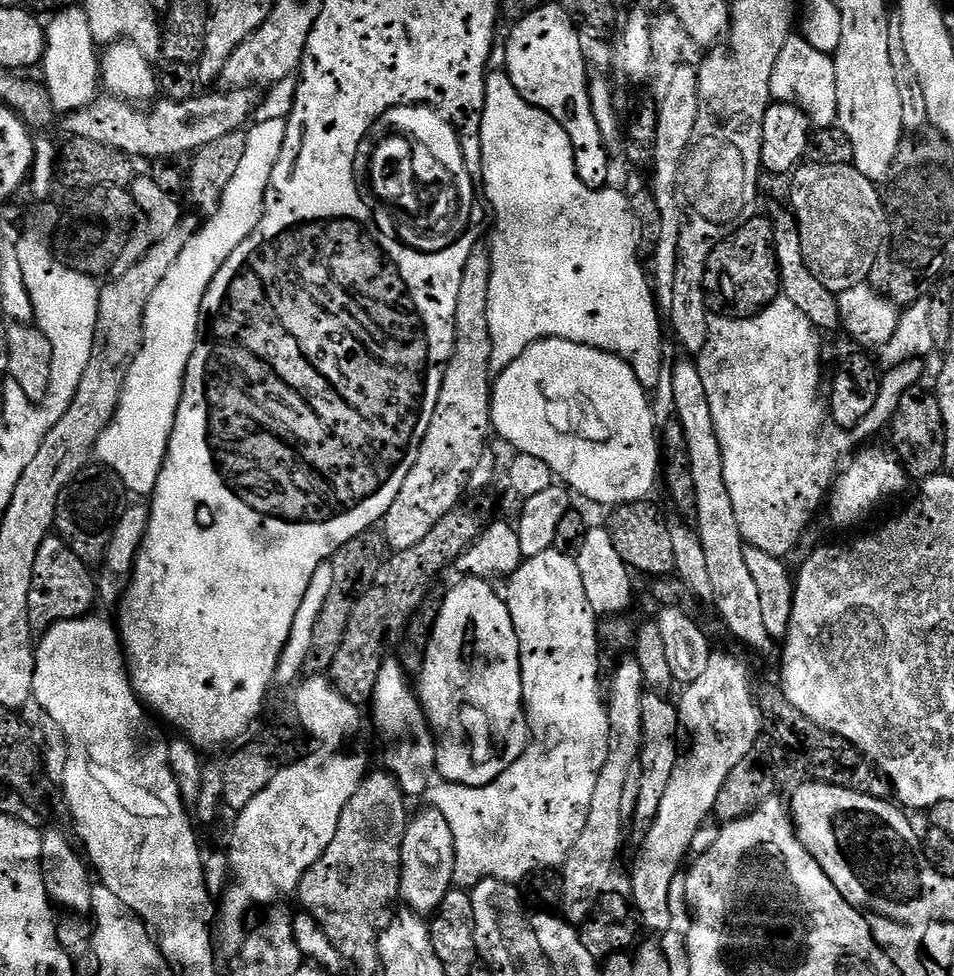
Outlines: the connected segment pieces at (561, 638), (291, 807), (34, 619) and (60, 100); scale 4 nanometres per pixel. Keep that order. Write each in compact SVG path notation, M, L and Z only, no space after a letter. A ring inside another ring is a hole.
M555 550L527 557L523 563L508 580L506 603L520 647L524 714L528 717L530 737L524 745L524 755L486 786L475 788L440 782L426 793L427 799L432 799L431 807L437 808L450 822L456 855L452 879L465 890L475 888L485 878L520 882L539 868L563 865L574 842L578 842L578 834L582 834L582 826L586 826L594 786L598 786L608 753L610 726L602 688L600 692L602 644L598 639L598 613L586 598L582 574L575 559Z
M312 752L281 772L273 771L266 790L250 806L239 809L230 851L232 881L223 893L224 901L218 904L218 948L223 955L235 957L241 951L246 937L244 919L255 904L272 904L279 896L293 895L299 889L310 866L334 842L338 818L342 818L346 802L354 798L369 768L360 756Z
M50 534L38 546L38 558L34 558L34 574L30 582L30 626L33 633L43 634L58 622L63 620L77 620L79 616L89 615L93 611L92 603L96 600L96 584L92 581L92 572L86 561L69 546L63 538Z
M81 7L65 8L55 13L47 23L42 77L53 111L60 114L78 112L97 99L100 90L100 56L98 45L90 30L88 16ZM98 90L98 91L97 91Z

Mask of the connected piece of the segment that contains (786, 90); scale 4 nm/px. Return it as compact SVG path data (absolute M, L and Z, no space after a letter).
M793 34L786 46L782 46L782 52L774 62L770 90L773 101L801 108L808 115L808 123L813 129L830 128L837 123L838 86L834 78L834 59L820 53L800 34Z

